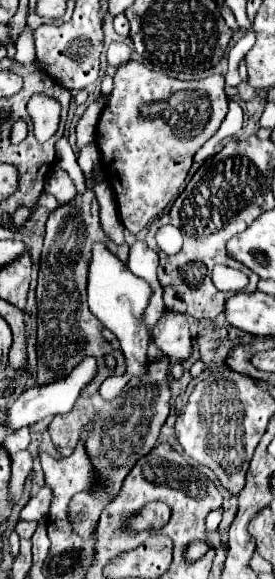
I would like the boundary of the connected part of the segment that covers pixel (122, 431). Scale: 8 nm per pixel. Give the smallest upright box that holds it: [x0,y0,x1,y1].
[49,356,171,538]

